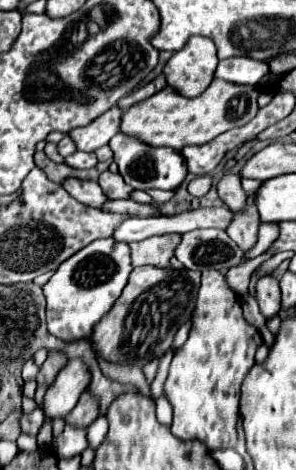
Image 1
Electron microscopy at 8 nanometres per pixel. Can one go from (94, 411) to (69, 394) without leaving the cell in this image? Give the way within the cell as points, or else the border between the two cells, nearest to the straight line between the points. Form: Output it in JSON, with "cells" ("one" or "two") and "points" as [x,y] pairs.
{"cells":"two","points":[[65,418],[76,407],[80,397],[87,392]]}

